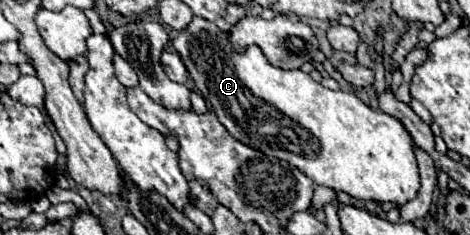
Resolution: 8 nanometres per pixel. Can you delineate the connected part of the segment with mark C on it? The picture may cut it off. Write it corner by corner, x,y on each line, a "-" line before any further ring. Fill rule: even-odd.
195,16
189,26
171,40
171,44
181,56
193,88
205,98
207,104
213,106
221,124
241,144
261,150
271,158
285,160
305,172
315,184
333,188
335,192
347,192
353,198
405,204
417,196
419,172
413,154
413,140
397,118
369,108
353,92
333,92
297,68
283,70
269,64
257,46
237,52
229,44
229,34
205,18

